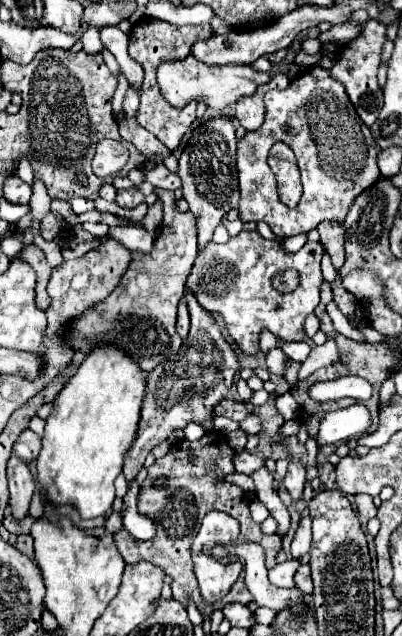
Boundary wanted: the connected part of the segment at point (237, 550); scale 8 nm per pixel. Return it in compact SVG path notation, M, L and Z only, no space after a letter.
M240 542L224 547L216 546L210 553L217 559L232 555L236 559L244 560L244 582L258 606L282 610L284 606L302 600L300 590L284 590L268 580L268 570L264 566L264 550L258 544Z

